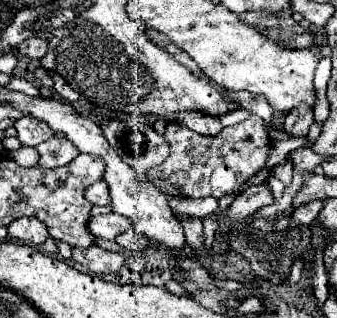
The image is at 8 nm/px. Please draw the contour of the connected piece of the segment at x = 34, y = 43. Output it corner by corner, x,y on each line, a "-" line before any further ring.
30,37
30,39
26,39
26,41
18,47
18,51
20,51
22,55
40,59
40,57
44,57
46,51
48,51
48,41
42,39
42,37

